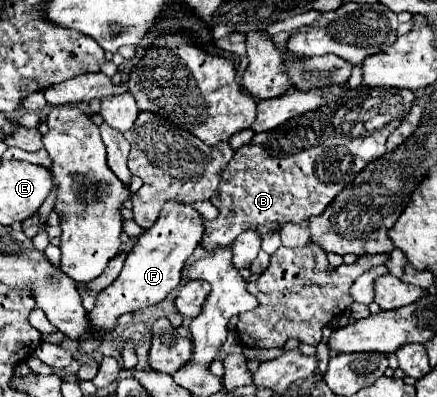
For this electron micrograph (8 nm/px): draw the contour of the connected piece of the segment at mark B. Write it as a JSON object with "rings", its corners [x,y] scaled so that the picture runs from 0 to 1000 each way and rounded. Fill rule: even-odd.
{"rings":[[[817,217],[808,227],[799,222],[789,247],[771,247],[771,257],[735,267],[735,277],[666,297],[620,332],[584,338],[574,363],[547,373],[510,428],[497,489],[483,499],[506,539],[492,554],[465,554],[465,620],[478,635],[501,620],[529,620],[538,599],[570,574],[602,594],[643,579],[657,559],[703,569],[707,549],[739,539],[744,519],[753,519],[844,408],[881,388],[881,353],[927,302],[945,252],[941,227]],[[771,272],[794,272],[794,287],[776,282],[776,327],[762,317]],[[725,297],[739,312],[730,348]]]}

